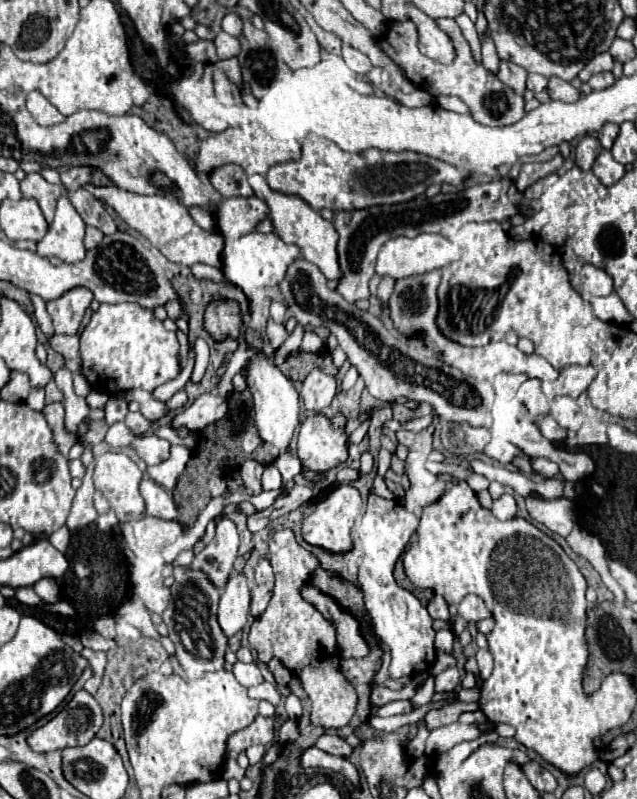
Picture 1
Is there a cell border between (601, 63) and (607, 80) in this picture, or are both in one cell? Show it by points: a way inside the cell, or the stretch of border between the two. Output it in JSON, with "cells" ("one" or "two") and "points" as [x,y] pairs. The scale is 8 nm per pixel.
{"cells":"two","points":[[588,83],[588,80],[594,74],[599,74],[600,72],[614,71]]}

